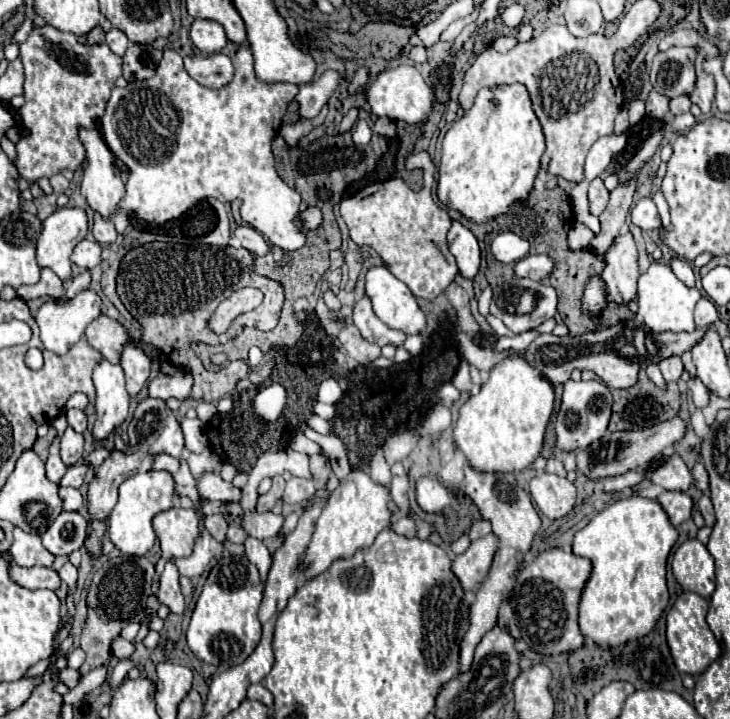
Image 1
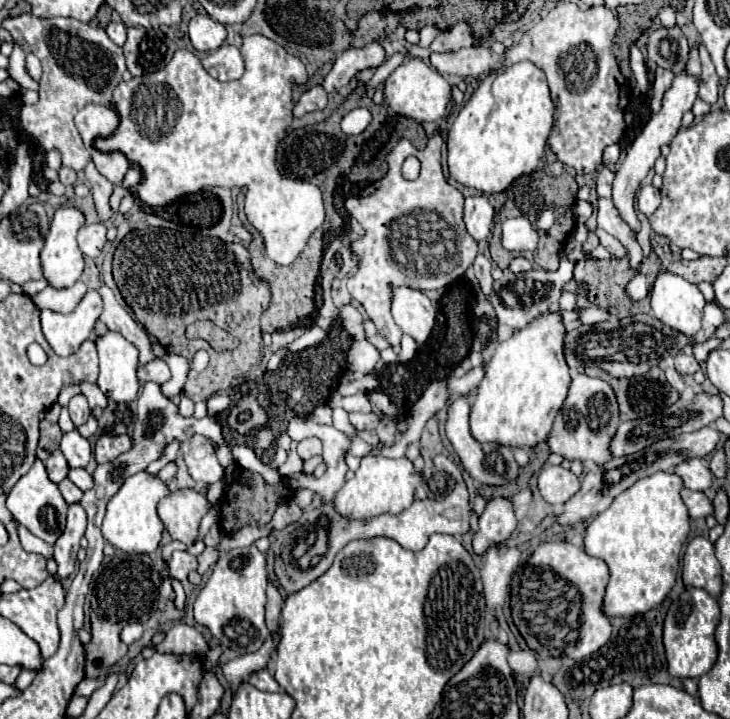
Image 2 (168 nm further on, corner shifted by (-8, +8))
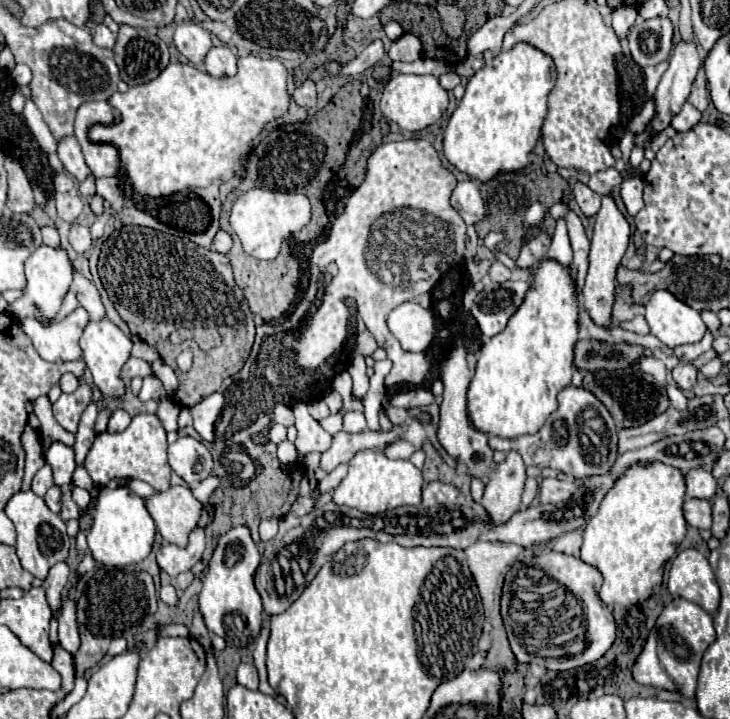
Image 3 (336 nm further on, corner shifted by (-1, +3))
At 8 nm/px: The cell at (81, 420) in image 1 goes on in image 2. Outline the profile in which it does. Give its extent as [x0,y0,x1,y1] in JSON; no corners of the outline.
[69,395,91,427]

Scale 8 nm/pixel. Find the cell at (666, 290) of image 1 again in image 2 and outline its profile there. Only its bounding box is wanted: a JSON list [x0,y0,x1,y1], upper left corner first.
[651,271,705,337]

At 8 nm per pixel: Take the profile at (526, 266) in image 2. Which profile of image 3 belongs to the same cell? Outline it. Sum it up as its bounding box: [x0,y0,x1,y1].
[490,262,512,282]

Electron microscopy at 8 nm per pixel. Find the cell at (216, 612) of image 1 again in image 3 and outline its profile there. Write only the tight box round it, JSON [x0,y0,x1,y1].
[198,526,262,648]

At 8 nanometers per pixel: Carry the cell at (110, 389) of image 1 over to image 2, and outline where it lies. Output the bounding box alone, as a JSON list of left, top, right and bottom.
[95,331,137,403]

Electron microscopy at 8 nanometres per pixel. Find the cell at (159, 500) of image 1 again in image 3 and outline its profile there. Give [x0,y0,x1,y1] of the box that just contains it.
[86,486,156,566]

